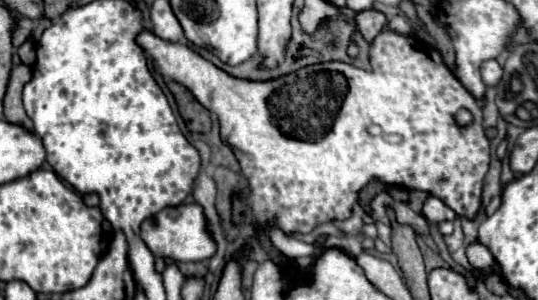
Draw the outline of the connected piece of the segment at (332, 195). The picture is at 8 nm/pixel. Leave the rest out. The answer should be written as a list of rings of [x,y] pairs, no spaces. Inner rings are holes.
[[[146,29],[138,33],[138,45],[152,57],[156,73],[184,85],[208,111],[218,115],[222,141],[234,149],[242,173],[250,183],[246,201],[234,197],[234,217],[238,223],[246,221],[246,211],[250,209],[256,225],[278,225],[284,233],[308,233],[320,223],[348,219],[358,191],[372,179],[432,193],[460,217],[474,217],[480,209],[482,181],[490,163],[480,105],[444,65],[442,55],[416,35],[400,35],[390,29],[379,33],[369,48],[369,58],[377,60],[370,73],[348,63],[330,61],[264,83],[236,79],[202,59],[190,47],[166,43]],[[462,107],[472,113],[468,127],[458,125],[454,117]]]

